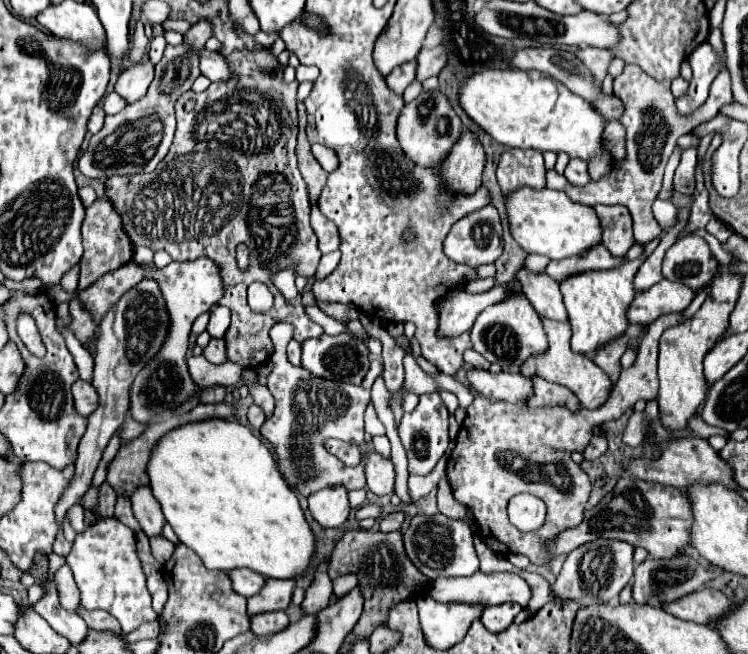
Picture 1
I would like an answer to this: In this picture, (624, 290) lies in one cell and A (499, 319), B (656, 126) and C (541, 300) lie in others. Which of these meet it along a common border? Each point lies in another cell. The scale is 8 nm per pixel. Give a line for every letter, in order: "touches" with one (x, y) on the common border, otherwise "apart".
A: apart
B: touches (653, 238)
C: touches (563, 301)

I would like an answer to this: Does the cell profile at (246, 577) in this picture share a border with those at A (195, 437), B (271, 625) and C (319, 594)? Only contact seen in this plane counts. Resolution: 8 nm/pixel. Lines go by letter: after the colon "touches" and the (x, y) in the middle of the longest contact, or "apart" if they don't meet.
A: touches (249, 570)
B: apart
C: apart

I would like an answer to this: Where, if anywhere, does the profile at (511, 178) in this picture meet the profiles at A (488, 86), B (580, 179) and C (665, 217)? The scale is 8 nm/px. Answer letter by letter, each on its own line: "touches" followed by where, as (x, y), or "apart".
A: touches (524, 149)
B: apart
C: apart

